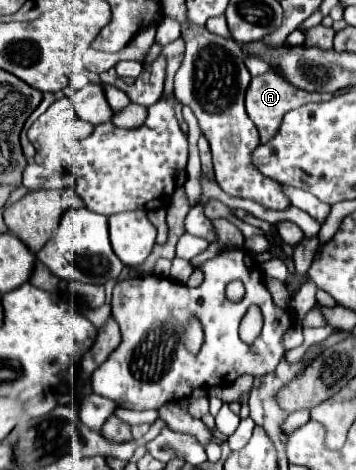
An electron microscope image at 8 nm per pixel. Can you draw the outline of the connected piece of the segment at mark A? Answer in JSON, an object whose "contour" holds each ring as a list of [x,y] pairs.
{"contour":[[[268,70],[266,74],[262,76],[256,76],[252,78],[248,90],[246,90],[246,112],[250,116],[250,120],[256,124],[258,132],[260,132],[260,142],[268,142],[276,136],[278,128],[280,128],[280,122],[284,118],[286,112],[294,110],[294,108],[300,108],[308,102],[322,102],[322,100],[330,100],[332,96],[330,94],[316,94],[316,92],[304,92],[304,90],[298,90],[294,86],[290,86],[282,76],[278,76],[274,70]]]}

